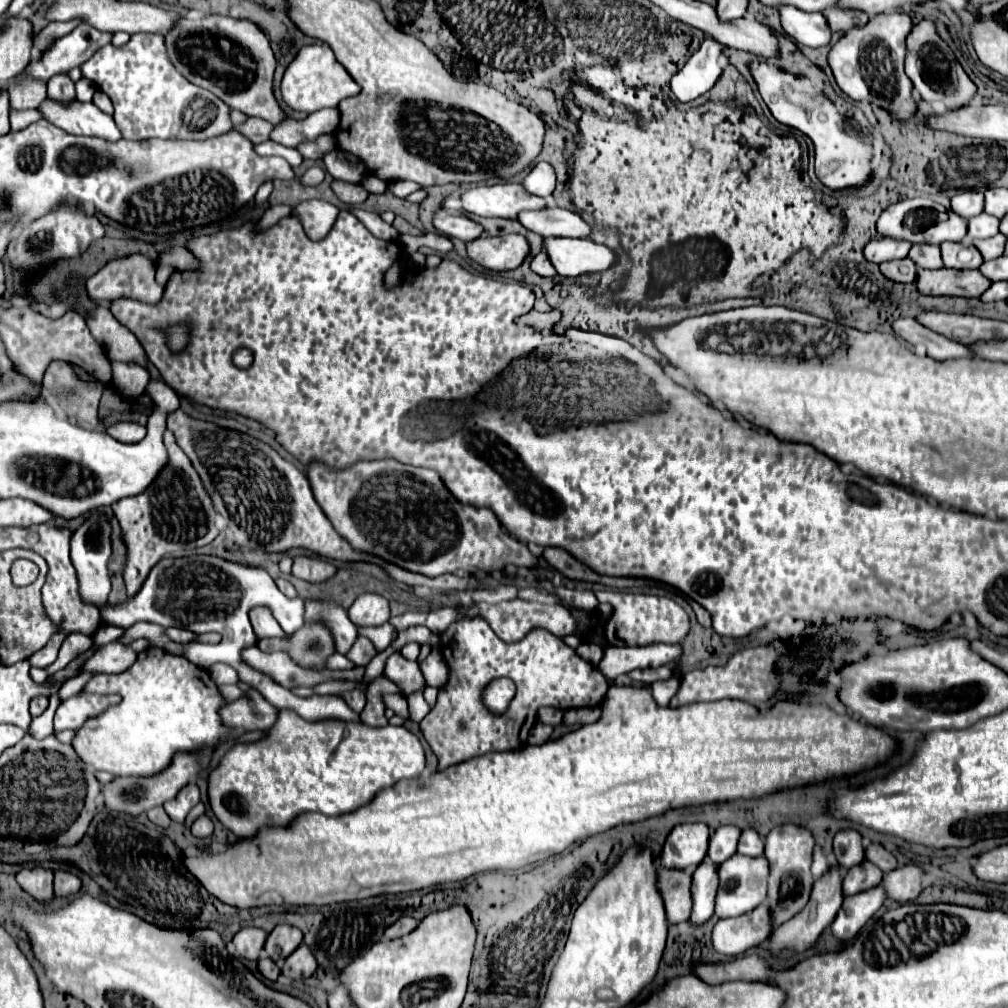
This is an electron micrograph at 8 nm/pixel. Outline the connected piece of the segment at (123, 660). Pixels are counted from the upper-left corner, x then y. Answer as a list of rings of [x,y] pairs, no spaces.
[[[107,643],[99,647],[79,669],[81,673],[121,673],[135,661],[135,651],[121,643]]]

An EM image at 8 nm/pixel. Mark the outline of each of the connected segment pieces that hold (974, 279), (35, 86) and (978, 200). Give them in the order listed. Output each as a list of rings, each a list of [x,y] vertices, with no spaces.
[[[919,269],[917,289],[925,295],[953,295],[953,297],[981,297],[991,281],[987,281],[977,269],[955,271],[955,269]]]
[[[25,73],[9,83],[9,99],[13,109],[35,109],[45,99],[45,81],[21,81]]]
[[[967,189],[951,199],[951,209],[963,219],[975,217],[983,211],[983,193],[977,189]]]

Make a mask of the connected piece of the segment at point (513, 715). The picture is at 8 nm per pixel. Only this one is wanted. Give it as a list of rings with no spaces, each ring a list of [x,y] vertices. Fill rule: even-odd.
[[[475,617],[475,619],[461,619],[449,625],[445,633],[441,633],[441,653],[447,661],[449,667],[449,679],[447,683],[439,689],[437,705],[429,711],[429,715],[419,723],[421,733],[425,735],[425,741],[433,749],[433,753],[439,759],[439,769],[445,769],[449,765],[467,761],[471,757],[489,753],[489,751],[509,751],[527,745],[527,735],[529,729],[535,725],[537,719],[537,709],[543,705],[557,707],[557,709],[575,709],[575,707],[597,707],[603,703],[609,681],[601,677],[601,671],[581,659],[575,649],[567,647],[561,639],[555,639],[549,631],[535,629],[531,631],[525,639],[517,643],[505,643],[501,641],[493,629],[489,627],[487,621]],[[495,677],[509,677],[517,685],[517,695],[513,697],[509,709],[505,713],[493,713],[483,705],[483,689],[487,683]]]

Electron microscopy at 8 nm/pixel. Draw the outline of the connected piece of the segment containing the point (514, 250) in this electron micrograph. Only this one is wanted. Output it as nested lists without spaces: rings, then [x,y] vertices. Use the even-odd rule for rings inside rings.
[[[483,235],[473,243],[467,243],[469,257],[491,271],[517,269],[529,255],[529,241],[523,235],[489,237]]]

